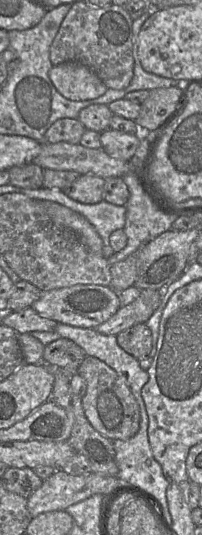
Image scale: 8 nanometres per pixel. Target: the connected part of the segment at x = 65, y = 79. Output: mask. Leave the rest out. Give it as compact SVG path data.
M77 62L52 66L49 77L56 90L72 101L95 99L108 90L92 70Z

